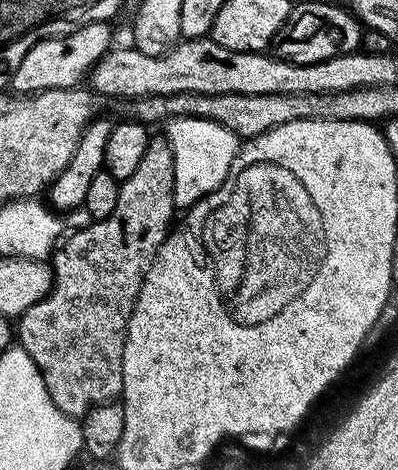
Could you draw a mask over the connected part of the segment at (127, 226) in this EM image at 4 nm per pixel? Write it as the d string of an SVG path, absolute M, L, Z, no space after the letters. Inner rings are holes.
M149 136L146 155L142 155L138 163L138 171L134 171L130 179L120 182L118 207L114 207L114 215L93 221L87 228L69 232L69 237L63 238L62 244L50 257L51 291L18 318L19 348L34 359L38 371L44 376L46 391L50 391L50 399L54 399L54 407L67 417L83 418L95 405L116 401L123 394L122 355L128 338L128 324L142 291L142 283L173 228L172 209L176 208L174 151L167 136Z

